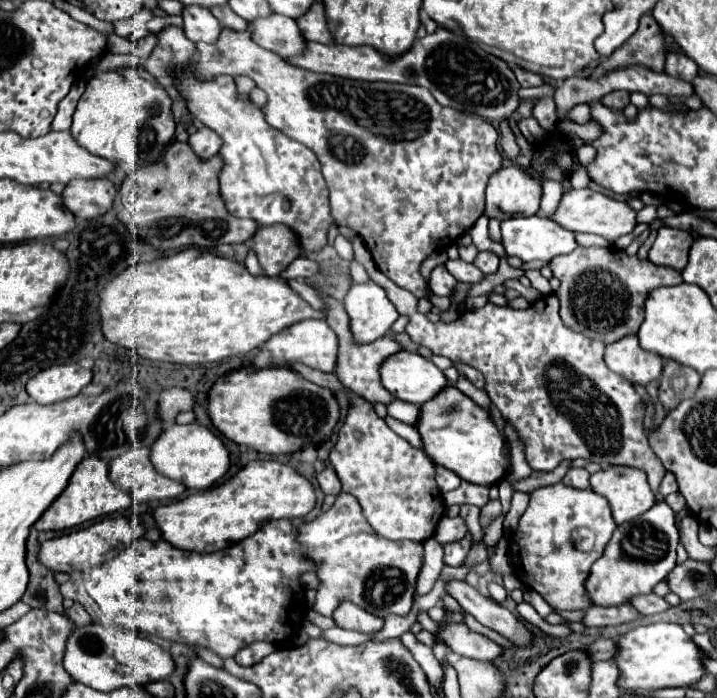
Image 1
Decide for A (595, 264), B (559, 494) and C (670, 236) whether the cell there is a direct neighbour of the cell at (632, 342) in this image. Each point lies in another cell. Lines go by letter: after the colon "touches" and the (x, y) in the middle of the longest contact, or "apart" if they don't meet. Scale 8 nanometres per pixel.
A: touches (621, 338)
B: apart
C: apart

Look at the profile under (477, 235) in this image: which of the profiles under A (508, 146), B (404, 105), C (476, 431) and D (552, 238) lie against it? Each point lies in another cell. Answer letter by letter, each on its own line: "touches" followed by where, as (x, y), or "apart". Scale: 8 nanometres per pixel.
A: apart
B: touches (475, 222)
C: apart
D: touches (504, 248)

